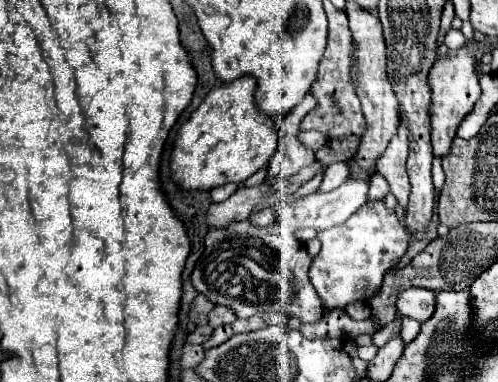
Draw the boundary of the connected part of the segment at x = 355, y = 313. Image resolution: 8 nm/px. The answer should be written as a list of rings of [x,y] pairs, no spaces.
[[[359,302],[359,304],[349,304],[345,308],[345,312],[353,318],[353,320],[367,320],[371,316],[371,306],[369,302]]]

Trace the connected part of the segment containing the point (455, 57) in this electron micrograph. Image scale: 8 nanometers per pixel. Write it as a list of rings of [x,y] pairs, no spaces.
[[[463,46],[461,50],[451,50],[447,56],[437,58],[433,68],[429,70],[427,84],[431,88],[431,106],[429,106],[431,142],[433,142],[433,154],[437,158],[443,158],[451,150],[451,142],[457,134],[457,126],[471,112],[475,100],[481,94],[479,78],[475,76],[473,64],[475,64],[475,60],[469,56],[467,48]]]

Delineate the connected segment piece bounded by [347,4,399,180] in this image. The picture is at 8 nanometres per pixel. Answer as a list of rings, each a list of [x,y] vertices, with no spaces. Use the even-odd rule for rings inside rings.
[[[347,4],[347,16],[349,16],[349,28],[355,38],[355,90],[363,106],[363,114],[367,120],[367,132],[361,138],[361,146],[357,154],[351,160],[351,176],[355,180],[367,180],[371,174],[369,170],[375,170],[375,162],[379,160],[379,154],[383,154],[383,148],[387,148],[391,136],[395,134],[399,112],[397,112],[397,100],[391,90],[389,78],[387,78],[387,58],[385,58],[385,40],[383,40],[383,28],[375,14],[359,10],[357,4]]]

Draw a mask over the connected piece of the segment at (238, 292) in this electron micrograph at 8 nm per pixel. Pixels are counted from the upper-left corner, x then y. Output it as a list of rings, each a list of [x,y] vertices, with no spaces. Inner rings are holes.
[[[233,222],[223,230],[209,230],[205,236],[205,250],[191,272],[191,282],[209,302],[231,308],[237,318],[249,318],[265,312],[281,312],[287,318],[295,316],[301,322],[319,322],[323,316],[323,304],[313,290],[307,276],[311,256],[303,242],[291,232],[283,232],[277,224],[259,228],[259,248],[253,250],[253,226],[245,222]]]

